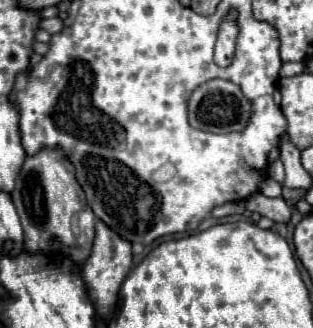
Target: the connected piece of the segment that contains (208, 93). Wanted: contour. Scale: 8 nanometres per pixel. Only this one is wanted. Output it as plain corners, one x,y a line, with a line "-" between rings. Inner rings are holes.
211,79
197,87
189,99
189,123
195,129
201,131
211,131
211,133
231,133
231,131
241,131
245,127
247,117
249,117
249,101
245,95
241,95
241,89
235,83
223,81
223,79

